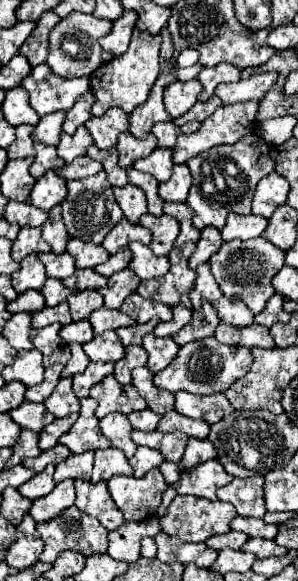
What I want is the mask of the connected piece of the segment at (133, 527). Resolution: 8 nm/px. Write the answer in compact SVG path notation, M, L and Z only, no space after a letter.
M150 519L150 521L142 521L142 523L126 521L116 531L110 531L108 555L118 561L134 563L140 557L140 541L144 537L154 537L160 529L162 527L160 527L158 519Z

